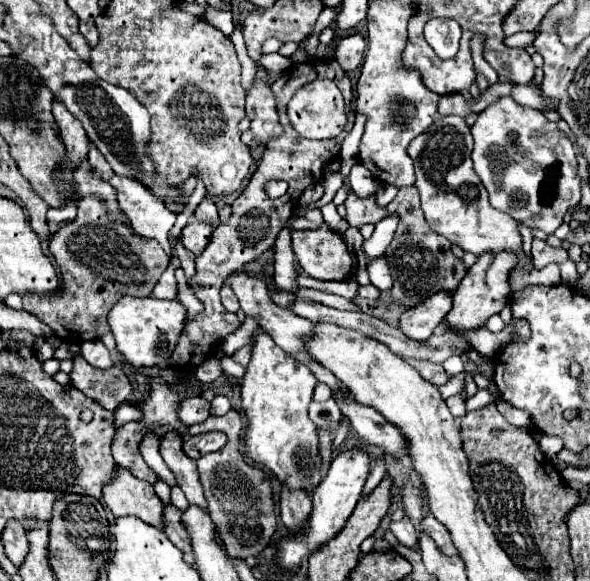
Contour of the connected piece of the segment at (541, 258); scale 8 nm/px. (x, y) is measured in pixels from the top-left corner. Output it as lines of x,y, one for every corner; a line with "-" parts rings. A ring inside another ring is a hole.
534,239
532,241
532,259
534,259
534,267
544,267
550,263
564,263
568,259
568,253
564,247
552,247
542,239

